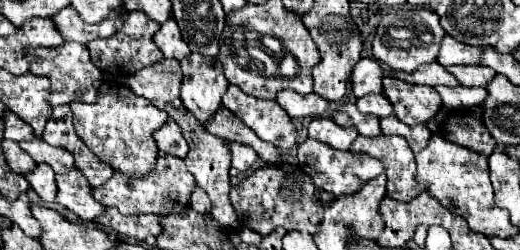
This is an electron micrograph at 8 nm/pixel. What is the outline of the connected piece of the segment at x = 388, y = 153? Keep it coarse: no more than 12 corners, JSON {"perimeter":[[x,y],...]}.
{"perimeter":[[357,135],[351,151],[385,165],[387,197],[411,201],[427,191],[415,155],[399,135]]}

